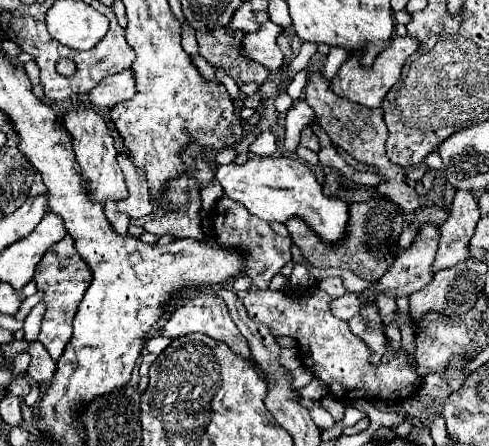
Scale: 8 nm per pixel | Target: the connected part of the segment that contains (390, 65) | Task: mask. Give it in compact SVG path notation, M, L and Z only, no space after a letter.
M395 36L391 38L389 46L375 58L375 64L365 68L359 64L359 52L355 52L337 72L337 76L331 80L331 90L351 102L357 102L357 104L363 104L367 108L379 108L383 98L387 96L387 92L393 88L393 84L401 78L401 70L403 70L403 64L405 60L417 52L421 46L421 42L417 42L415 38L409 38L409 36Z

